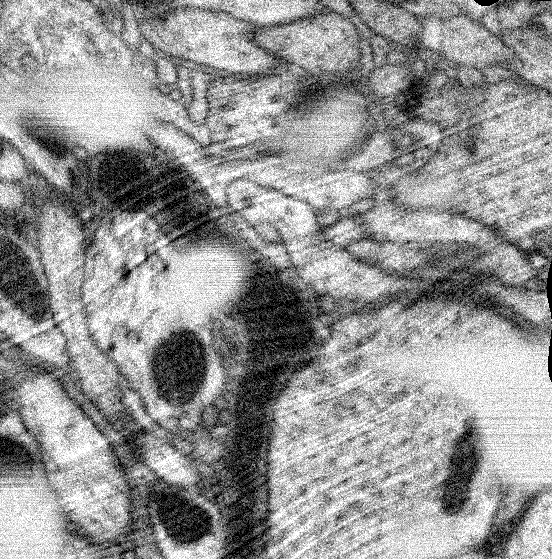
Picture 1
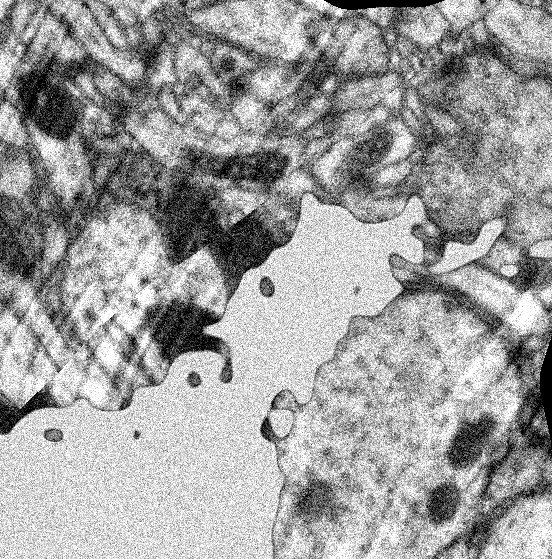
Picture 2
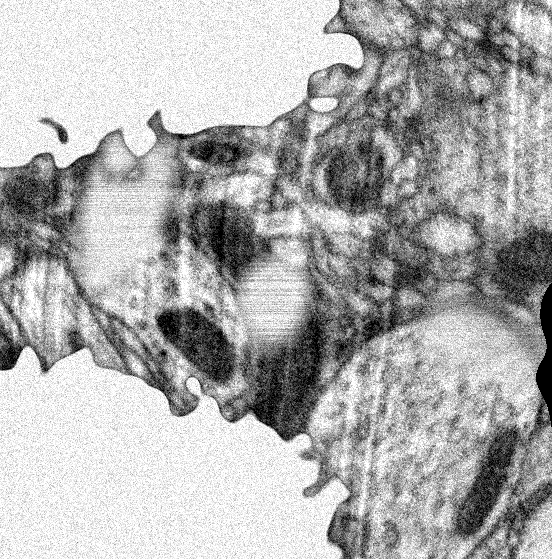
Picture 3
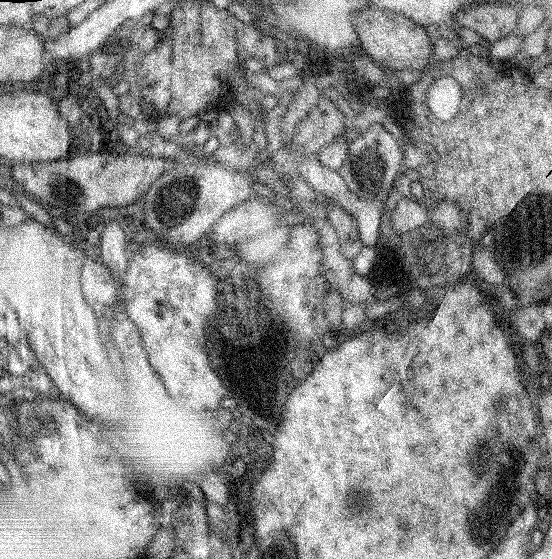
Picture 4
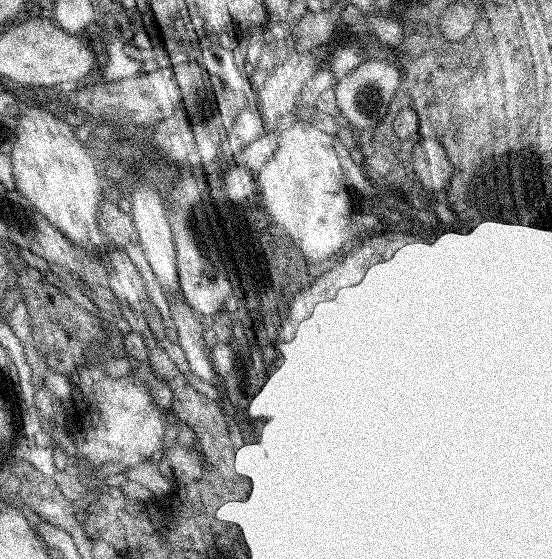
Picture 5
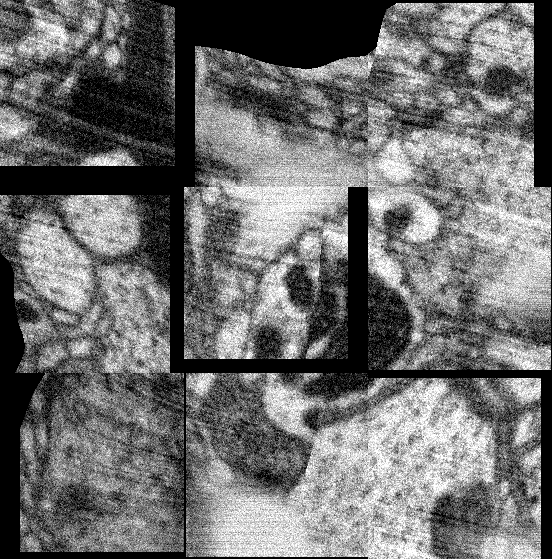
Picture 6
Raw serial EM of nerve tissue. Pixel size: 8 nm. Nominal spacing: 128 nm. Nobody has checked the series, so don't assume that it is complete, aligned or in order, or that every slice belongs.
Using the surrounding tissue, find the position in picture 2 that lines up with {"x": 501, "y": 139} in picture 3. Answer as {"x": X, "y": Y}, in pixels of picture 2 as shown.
{"x": 510, "y": 147}

